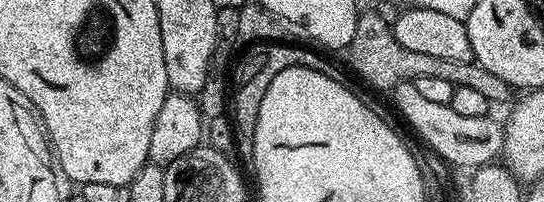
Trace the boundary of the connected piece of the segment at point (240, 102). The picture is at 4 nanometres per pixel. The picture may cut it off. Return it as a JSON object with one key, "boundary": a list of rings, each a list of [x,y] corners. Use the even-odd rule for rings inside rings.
{"boundary":[[[262,41],[251,44],[239,55],[240,62],[234,65],[234,88],[230,93],[230,113],[236,116],[236,145],[245,155],[251,154],[256,142],[256,116],[258,107],[262,103],[262,95],[266,95],[266,87],[274,83],[274,75],[278,71],[286,71],[303,67],[310,71],[318,71],[326,79],[334,79],[338,83],[345,79],[344,73],[332,61],[327,61],[324,57],[319,57],[315,53],[317,50],[303,49],[300,43],[281,43],[279,41]]]}

